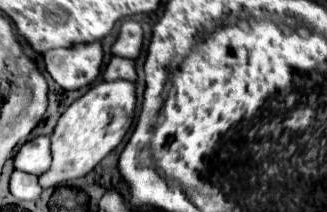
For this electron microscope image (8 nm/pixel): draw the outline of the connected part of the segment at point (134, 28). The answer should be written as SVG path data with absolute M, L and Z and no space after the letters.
M125 20L119 30L119 38L113 44L113 54L123 56L123 58L137 58L141 52L141 42L143 42L143 30L137 20Z

